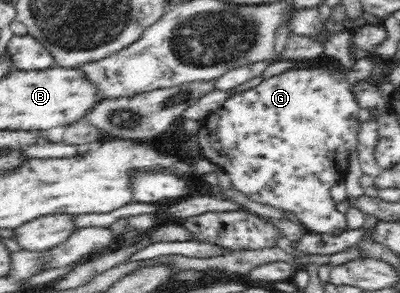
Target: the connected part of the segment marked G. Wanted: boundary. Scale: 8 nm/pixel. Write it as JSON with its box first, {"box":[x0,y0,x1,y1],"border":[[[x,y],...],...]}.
{"box":[197,56,383,233],"border":[[[372,56],[372,59],[362,59],[354,62],[353,67],[346,68],[345,71],[339,72],[337,70],[329,69],[328,67],[324,68],[295,68],[280,75],[275,75],[274,77],[269,77],[265,79],[261,85],[257,85],[254,89],[249,89],[238,93],[236,95],[228,98],[221,107],[216,109],[214,112],[211,112],[210,115],[205,117],[202,121],[201,130],[197,134],[198,146],[201,151],[201,155],[204,159],[207,159],[221,170],[223,170],[231,180],[232,187],[243,195],[247,196],[249,199],[254,202],[259,202],[265,205],[272,205],[277,209],[282,210],[283,212],[289,212],[301,222],[301,224],[311,233],[331,233],[335,229],[345,229],[347,226],[345,214],[339,212],[335,208],[335,201],[331,196],[329,190],[335,183],[339,181],[344,181],[349,171],[349,159],[353,152],[356,152],[356,147],[358,146],[358,131],[362,122],[358,118],[358,113],[361,107],[359,107],[359,102],[354,95],[351,95],[351,90],[353,87],[361,84],[362,81],[366,81],[370,74],[369,72],[374,68],[378,71],[383,62]]]}

